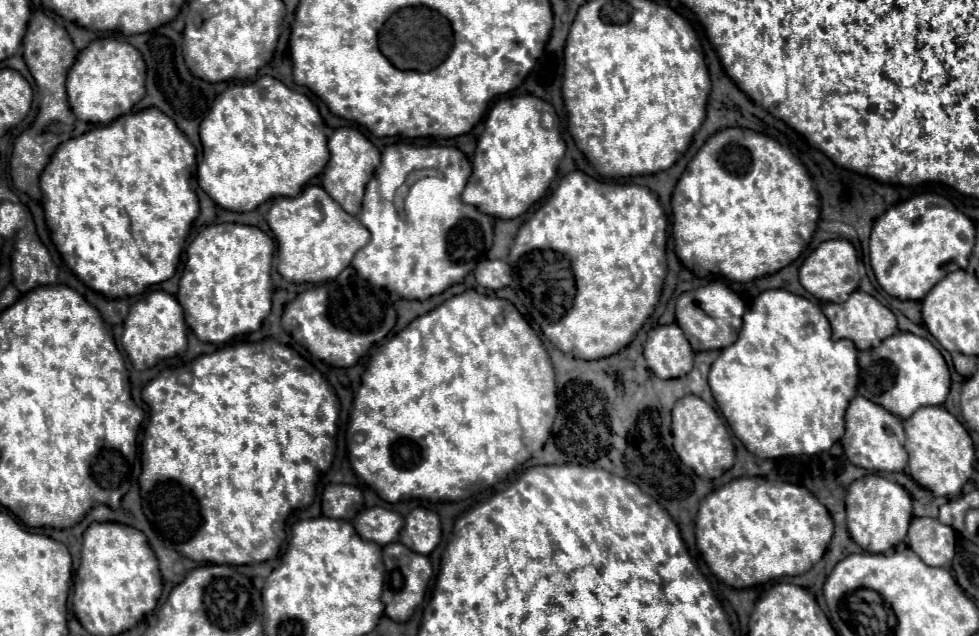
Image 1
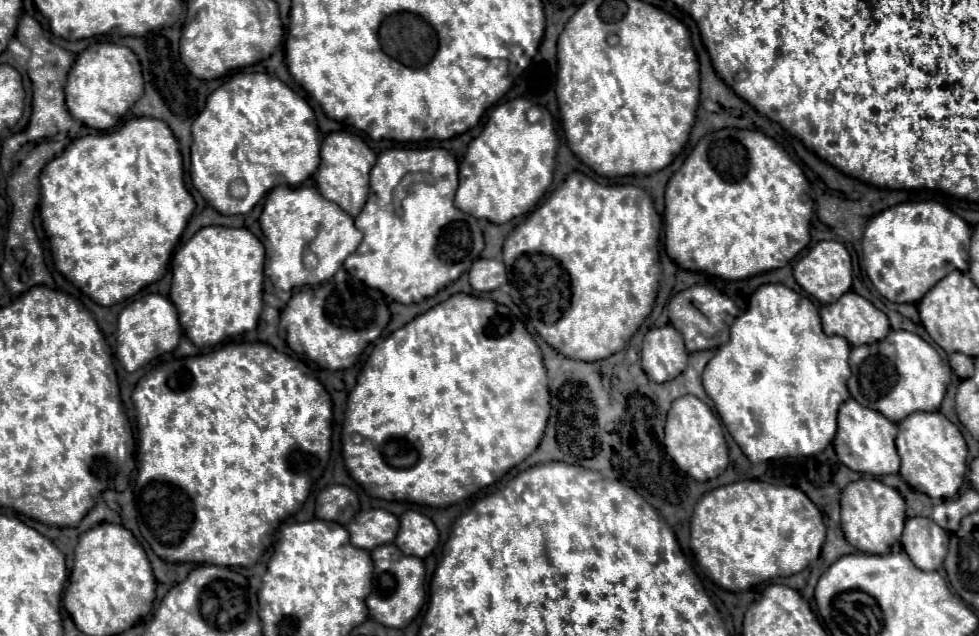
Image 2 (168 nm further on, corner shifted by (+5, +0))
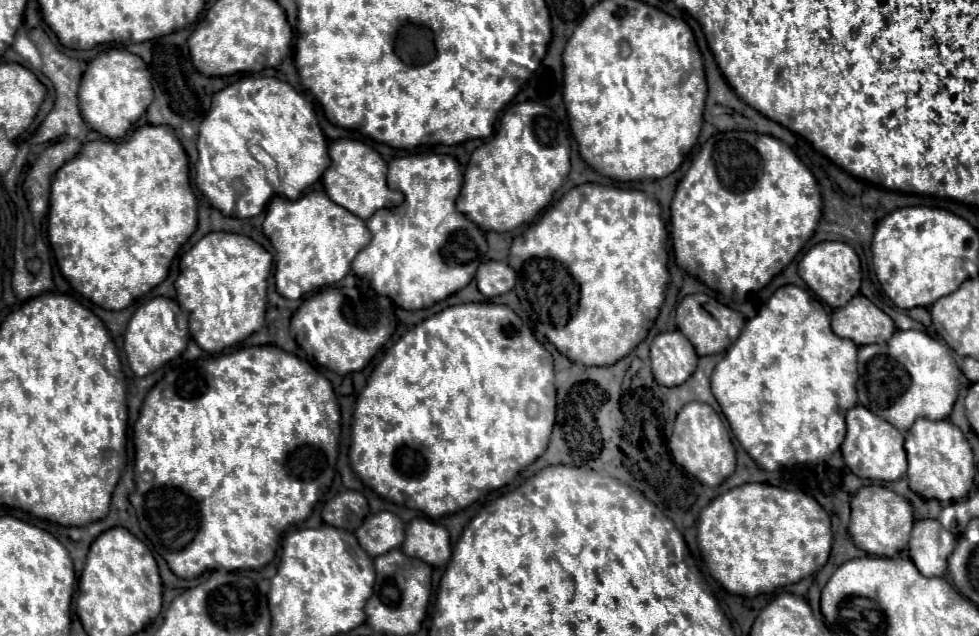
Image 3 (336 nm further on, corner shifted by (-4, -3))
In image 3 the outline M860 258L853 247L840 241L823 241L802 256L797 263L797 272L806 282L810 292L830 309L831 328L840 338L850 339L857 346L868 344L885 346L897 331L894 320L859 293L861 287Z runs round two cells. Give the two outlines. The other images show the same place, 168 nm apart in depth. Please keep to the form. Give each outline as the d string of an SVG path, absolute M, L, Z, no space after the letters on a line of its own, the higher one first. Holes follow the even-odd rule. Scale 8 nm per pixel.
M823 241L802 256L797 263L797 272L810 292L831 310L844 307L852 297L859 294L862 280L860 264L860 258L850 245L840 241Z
M860 293L844 307L831 309L830 314L834 334L850 339L857 346L881 346L880 343L885 346L897 331L894 320Z

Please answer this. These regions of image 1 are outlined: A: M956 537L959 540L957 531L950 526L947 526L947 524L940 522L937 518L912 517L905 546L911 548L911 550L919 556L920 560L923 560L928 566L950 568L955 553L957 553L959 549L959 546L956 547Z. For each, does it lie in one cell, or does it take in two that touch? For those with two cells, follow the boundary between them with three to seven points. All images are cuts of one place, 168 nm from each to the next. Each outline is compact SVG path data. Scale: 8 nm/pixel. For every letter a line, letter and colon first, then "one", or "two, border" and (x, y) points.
A: one

